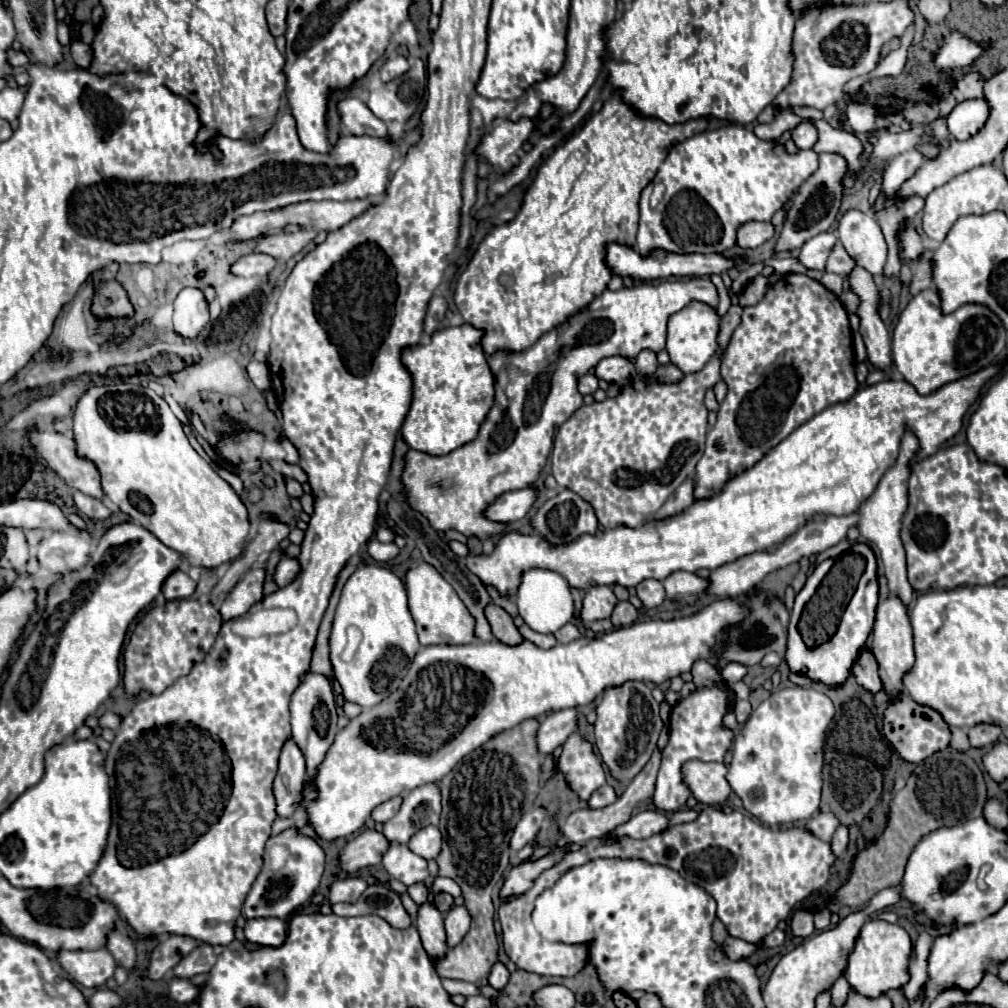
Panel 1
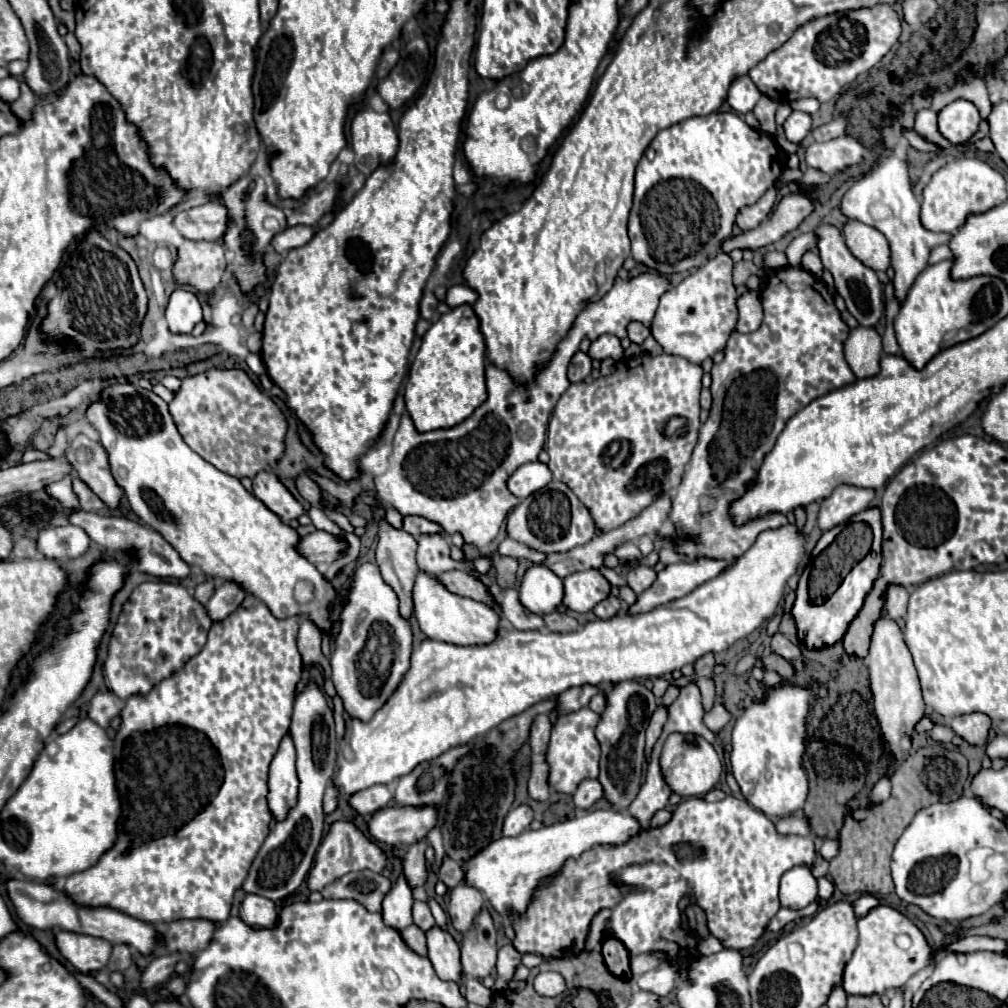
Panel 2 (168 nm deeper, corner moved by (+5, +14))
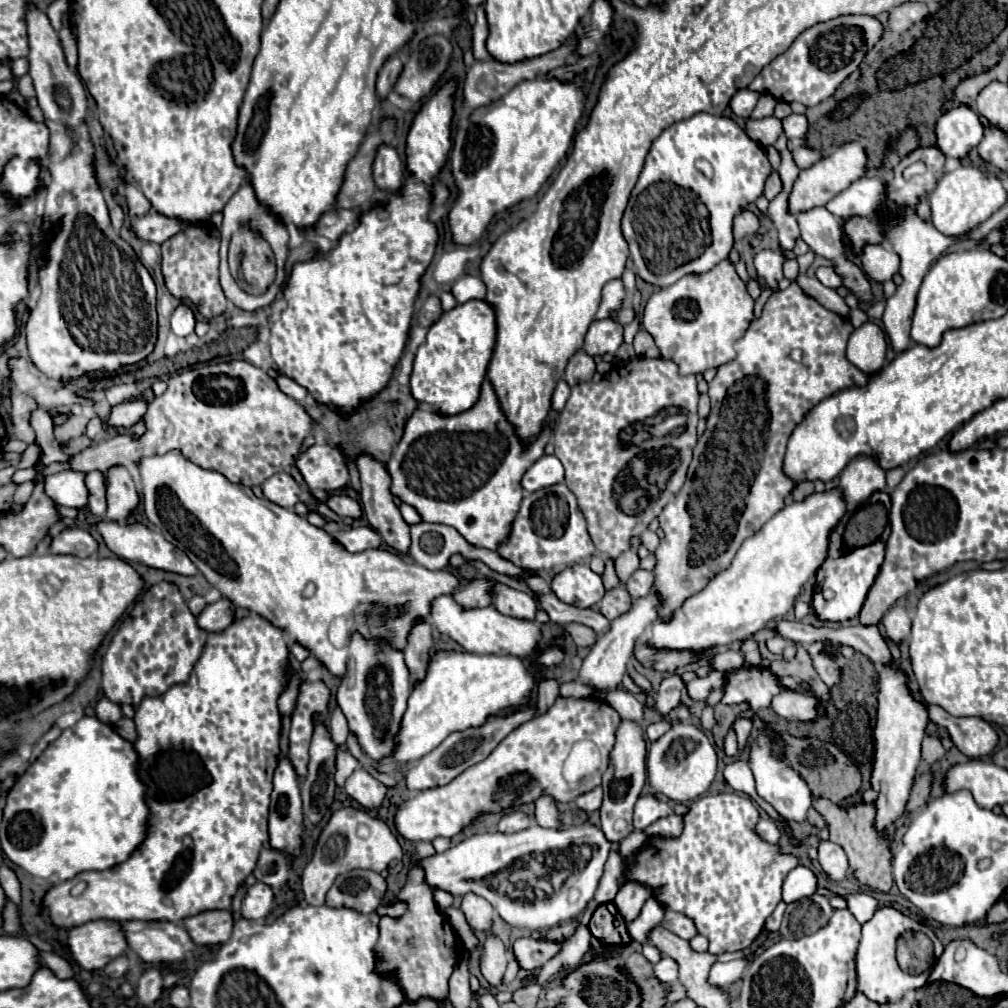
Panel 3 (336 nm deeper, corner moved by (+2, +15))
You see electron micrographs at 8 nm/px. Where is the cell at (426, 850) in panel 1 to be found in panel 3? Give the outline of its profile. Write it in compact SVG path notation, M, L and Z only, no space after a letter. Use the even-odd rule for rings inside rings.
M418 855L410 861L408 881L392 903L406 903L406 913L402 917L380 917L380 939L376 943L376 973L382 977L394 977L404 993L406 1001L418 1001L422 997L444 1001L448 995L448 979L458 955L458 935L446 915L438 909L432 889L424 883L424 873L414 865Z

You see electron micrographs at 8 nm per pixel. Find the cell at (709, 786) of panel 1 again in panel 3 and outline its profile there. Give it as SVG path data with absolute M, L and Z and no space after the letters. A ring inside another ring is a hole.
M674 723L670 731L666 731L658 741L654 741L648 749L646 771L648 783L654 791L666 795L676 803L694 801L702 793L708 791L710 783L716 775L716 753L708 737L690 723Z

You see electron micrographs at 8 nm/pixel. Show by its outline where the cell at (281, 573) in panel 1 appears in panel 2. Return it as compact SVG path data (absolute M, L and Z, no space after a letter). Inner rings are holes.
M319 530L301 538L297 544L297 552L313 564L317 564L317 562L331 564L345 554L345 548L347 548L347 544L343 544L337 538L333 538L331 534L319 532Z

